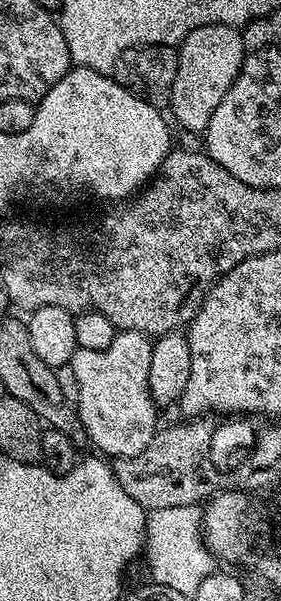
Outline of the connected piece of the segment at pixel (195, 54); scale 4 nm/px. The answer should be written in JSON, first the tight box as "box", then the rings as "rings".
{"box":[169,26,244,131],"rings":[[[201,26],[196,28],[186,39],[177,47],[178,51],[178,67],[176,68],[176,84],[172,84],[172,96],[170,97],[169,113],[174,113],[174,118],[186,130],[205,131],[208,120],[212,120],[212,112],[216,112],[216,104],[220,104],[220,100],[224,100],[224,92],[228,92],[228,88],[232,88],[232,84],[236,80],[236,76],[242,67],[244,60],[244,44],[242,43],[242,30],[233,26]]]}

